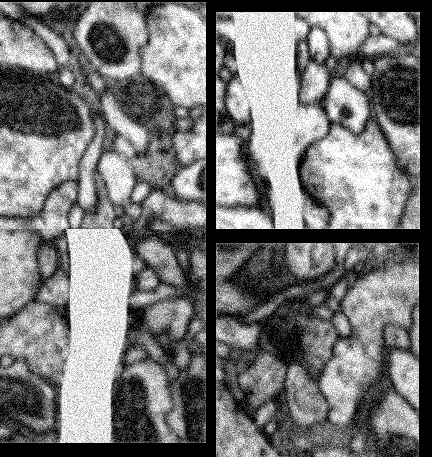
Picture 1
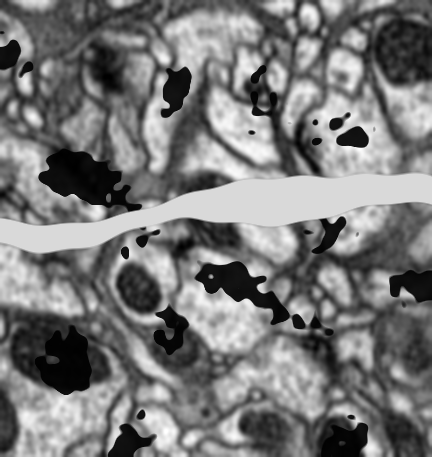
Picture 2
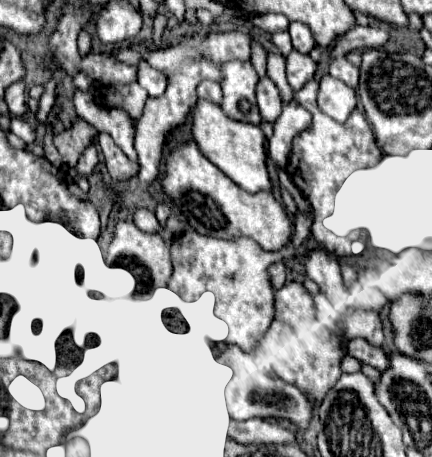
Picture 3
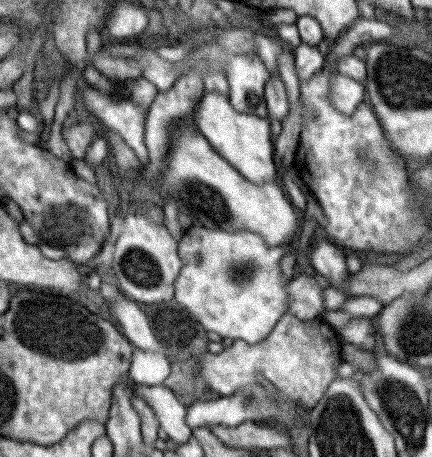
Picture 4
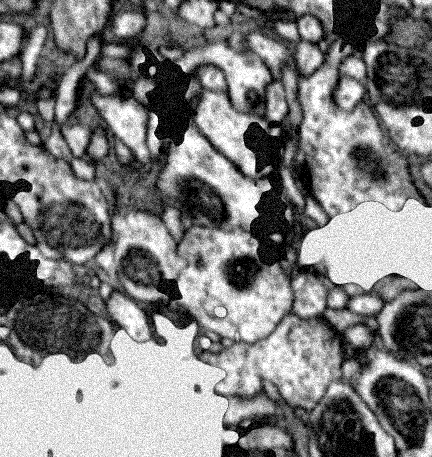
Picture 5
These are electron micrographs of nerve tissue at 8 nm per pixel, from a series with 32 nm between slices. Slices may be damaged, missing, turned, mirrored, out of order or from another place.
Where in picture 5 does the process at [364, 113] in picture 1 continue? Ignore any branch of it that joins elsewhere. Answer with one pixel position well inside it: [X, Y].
[348, 93]

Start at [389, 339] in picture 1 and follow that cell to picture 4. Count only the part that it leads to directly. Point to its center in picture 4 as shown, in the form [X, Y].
[214, 83]

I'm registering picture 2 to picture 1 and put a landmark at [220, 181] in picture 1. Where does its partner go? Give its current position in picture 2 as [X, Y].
[259, 147]

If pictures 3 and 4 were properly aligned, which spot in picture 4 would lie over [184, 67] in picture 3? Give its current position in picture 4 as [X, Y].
[192, 62]

